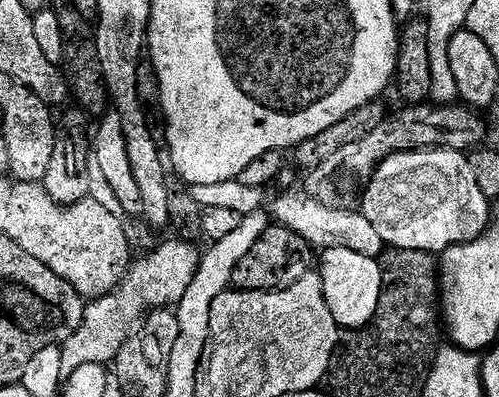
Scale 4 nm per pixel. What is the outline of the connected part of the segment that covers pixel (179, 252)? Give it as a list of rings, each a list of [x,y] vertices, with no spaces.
[[[172,240],[157,246],[148,257],[140,261],[138,258],[127,270],[123,282],[116,285],[115,292],[106,293],[84,304],[81,327],[77,327],[77,331],[73,331],[71,338],[61,346],[61,371],[64,378],[73,375],[77,367],[86,367],[89,363],[110,366],[119,349],[152,310],[178,306],[189,283],[193,283],[193,275],[197,275],[201,249],[190,241]]]

